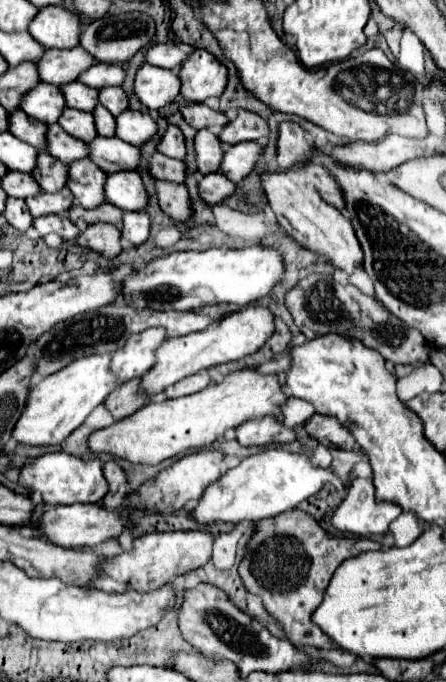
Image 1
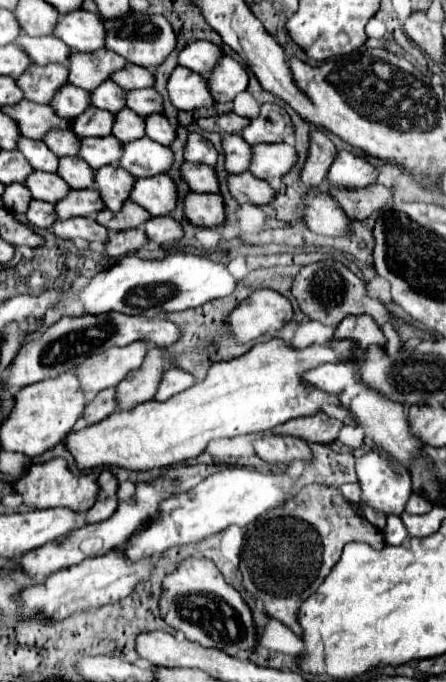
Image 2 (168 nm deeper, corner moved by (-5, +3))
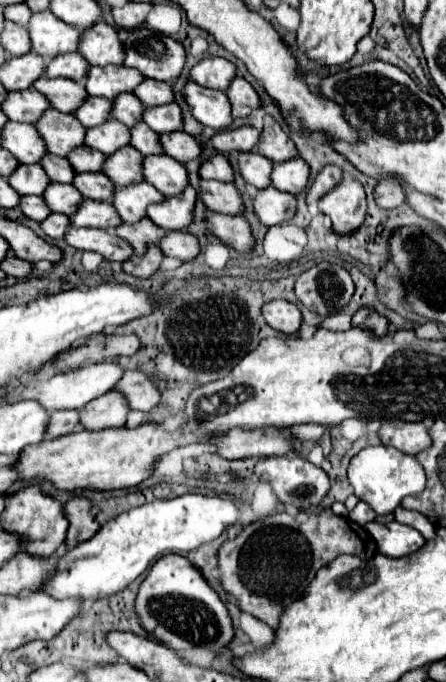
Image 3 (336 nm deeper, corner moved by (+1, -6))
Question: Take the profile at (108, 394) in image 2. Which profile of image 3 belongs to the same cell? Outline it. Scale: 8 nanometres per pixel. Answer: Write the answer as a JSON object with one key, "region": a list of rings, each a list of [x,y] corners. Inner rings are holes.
{"region":[[[58,410],[52,414],[52,426],[48,426],[46,438],[72,434],[80,428],[80,410]]]}

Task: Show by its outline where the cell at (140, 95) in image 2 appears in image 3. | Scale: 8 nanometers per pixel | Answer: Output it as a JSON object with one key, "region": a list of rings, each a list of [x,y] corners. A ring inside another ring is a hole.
{"region":[[[174,102],[146,108],[144,114],[142,114],[142,120],[152,130],[156,130],[158,134],[162,134],[162,132],[174,132],[174,130],[182,128],[182,112],[180,112],[180,108]]]}

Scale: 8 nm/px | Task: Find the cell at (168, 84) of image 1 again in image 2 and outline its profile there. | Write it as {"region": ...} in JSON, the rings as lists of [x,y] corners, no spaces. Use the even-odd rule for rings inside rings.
{"region":[[[186,67],[174,69],[168,79],[168,93],[180,111],[194,111],[202,107],[210,109],[216,105],[214,97],[210,97],[210,89],[206,89],[206,77]]]}

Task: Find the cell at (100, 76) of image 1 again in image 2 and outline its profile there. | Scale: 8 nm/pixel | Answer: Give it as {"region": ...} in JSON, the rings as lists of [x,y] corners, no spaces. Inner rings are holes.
{"region":[[[128,63],[124,69],[116,71],[112,75],[112,81],[122,85],[126,91],[130,89],[144,89],[144,87],[152,87],[156,77],[154,77],[154,71],[146,69],[146,67],[140,67],[140,65],[132,65]]]}

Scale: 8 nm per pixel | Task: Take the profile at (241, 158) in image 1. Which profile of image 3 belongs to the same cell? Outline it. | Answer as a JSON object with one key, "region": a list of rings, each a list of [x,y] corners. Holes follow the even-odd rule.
{"region":[[[296,156],[296,158],[290,158],[286,162],[274,164],[272,174],[270,174],[270,182],[274,188],[278,188],[282,192],[298,194],[300,190],[304,190],[308,176],[310,176],[308,164],[300,156]]]}

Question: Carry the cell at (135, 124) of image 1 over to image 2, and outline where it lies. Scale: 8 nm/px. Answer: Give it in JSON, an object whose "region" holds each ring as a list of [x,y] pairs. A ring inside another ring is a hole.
{"region":[[[150,115],[144,119],[146,121],[146,135],[162,145],[172,145],[172,141],[176,139],[176,129],[178,123],[168,121],[164,115]]]}

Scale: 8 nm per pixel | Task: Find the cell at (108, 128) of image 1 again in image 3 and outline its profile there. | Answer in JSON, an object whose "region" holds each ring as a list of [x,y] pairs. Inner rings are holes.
{"region":[[[136,122],[130,128],[130,146],[140,150],[140,154],[160,154],[158,134],[148,130],[148,126],[144,126],[144,122]]]}

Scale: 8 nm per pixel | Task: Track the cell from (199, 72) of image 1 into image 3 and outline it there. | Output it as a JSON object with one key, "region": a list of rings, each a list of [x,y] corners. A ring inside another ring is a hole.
{"region":[[[236,76],[224,92],[226,92],[228,100],[230,100],[232,116],[234,118],[244,118],[254,108],[260,108],[260,98],[258,98],[256,90],[244,78],[240,78],[240,76]]]}

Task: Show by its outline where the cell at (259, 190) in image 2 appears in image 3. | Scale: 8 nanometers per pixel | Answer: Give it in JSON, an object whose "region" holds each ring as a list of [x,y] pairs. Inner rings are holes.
{"region":[[[268,186],[258,190],[256,196],[252,196],[252,208],[262,226],[274,226],[294,216],[296,198],[288,192],[280,192]]]}

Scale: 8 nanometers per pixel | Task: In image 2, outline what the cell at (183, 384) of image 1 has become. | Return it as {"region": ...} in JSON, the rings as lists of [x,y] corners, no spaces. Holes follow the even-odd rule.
{"region":[[[170,367],[170,369],[166,369],[166,377],[162,377],[162,385],[158,385],[158,393],[154,395],[154,399],[166,401],[168,397],[192,387],[194,383],[196,383],[196,379],[190,373],[178,369],[178,367]]]}

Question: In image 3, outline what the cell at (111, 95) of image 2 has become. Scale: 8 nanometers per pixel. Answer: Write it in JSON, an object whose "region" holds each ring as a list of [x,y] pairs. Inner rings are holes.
{"region":[[[118,94],[112,100],[112,118],[116,118],[118,122],[122,122],[124,126],[134,126],[136,120],[140,120],[140,110],[144,110],[144,106],[140,104],[140,100],[134,94]]]}

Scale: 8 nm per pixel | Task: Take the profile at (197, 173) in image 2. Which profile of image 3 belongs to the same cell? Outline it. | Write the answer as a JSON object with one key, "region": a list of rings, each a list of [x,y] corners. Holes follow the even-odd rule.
{"region":[[[200,180],[200,198],[212,212],[224,214],[242,214],[242,200],[232,182],[218,180]]]}

